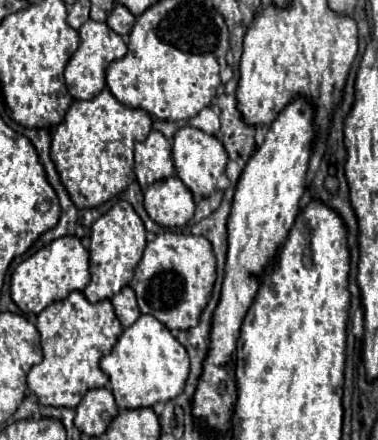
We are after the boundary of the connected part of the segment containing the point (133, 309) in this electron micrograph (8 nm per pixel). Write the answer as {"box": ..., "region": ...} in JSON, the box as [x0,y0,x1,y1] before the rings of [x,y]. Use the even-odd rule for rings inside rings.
{"box":[111,285,141,327],"region":[[[127,285],[123,287],[113,299],[111,299],[117,319],[121,321],[123,327],[129,327],[131,323],[135,323],[135,319],[141,315],[139,307],[137,307],[137,299],[135,299],[135,291]]]}

